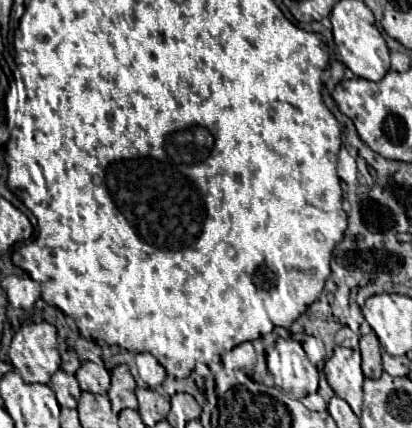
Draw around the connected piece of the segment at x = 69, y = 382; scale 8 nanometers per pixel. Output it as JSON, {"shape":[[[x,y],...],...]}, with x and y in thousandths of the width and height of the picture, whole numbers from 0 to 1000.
{"shape":[[[141,862],[126,876],[121,904],[136,918],[136,932],[150,951],[175,951],[175,956],[184,951],[184,937],[194,932],[194,904],[189,904],[189,890],[180,876],[165,876],[150,862]]]}

